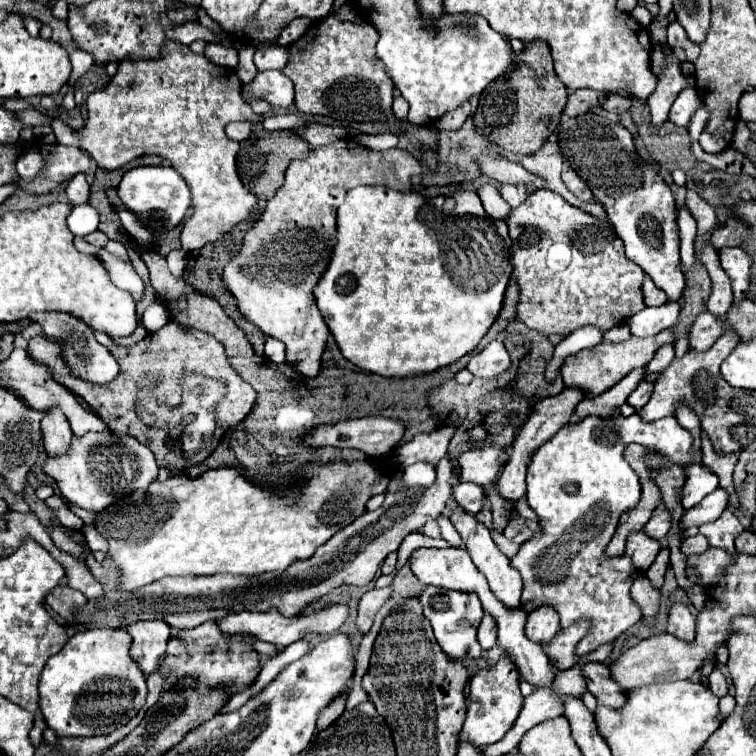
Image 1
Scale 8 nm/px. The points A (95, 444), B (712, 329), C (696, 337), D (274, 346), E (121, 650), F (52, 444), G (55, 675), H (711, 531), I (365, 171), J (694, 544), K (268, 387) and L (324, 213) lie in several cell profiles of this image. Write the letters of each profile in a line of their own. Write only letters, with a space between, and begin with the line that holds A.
A
B C
D
E G
F
H
I L
J
K

